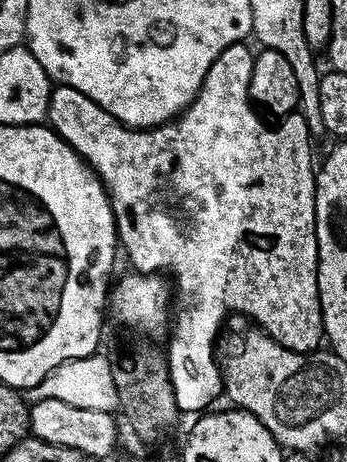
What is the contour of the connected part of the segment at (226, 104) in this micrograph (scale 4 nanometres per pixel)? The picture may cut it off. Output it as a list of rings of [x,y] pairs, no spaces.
[[[242,44],[230,45],[229,47],[225,47],[225,51],[221,51],[221,55],[217,55],[213,67],[209,67],[209,75],[205,75],[205,83],[201,83],[201,91],[193,99],[191,106],[188,109],[183,110],[183,112],[175,118],[173,123],[158,125],[152,129],[131,129],[127,125],[121,124],[121,122],[113,115],[109,115],[109,111],[105,111],[97,103],[93,103],[93,99],[89,99],[89,95],[81,95],[81,91],[77,91],[68,85],[55,85],[54,88],[52,88],[49,107],[47,108],[47,121],[49,122],[50,128],[54,129],[64,141],[69,142],[69,144],[78,151],[79,156],[82,157],[83,160],[95,170],[96,175],[102,179],[103,186],[107,189],[107,195],[111,198],[111,209],[115,212],[117,241],[121,246],[122,252],[124,249],[124,251],[127,252],[128,259],[131,260],[130,268],[140,273],[159,273],[160,271],[164,271],[163,269],[168,269],[168,271],[175,276],[175,285],[179,288],[179,293],[183,296],[183,301],[187,306],[180,311],[179,318],[177,318],[176,321],[174,318],[173,336],[166,342],[168,345],[167,347],[165,346],[165,356],[167,358],[167,370],[171,376],[171,382],[173,383],[173,395],[177,395],[177,407],[179,408],[180,414],[183,415],[187,415],[187,413],[195,413],[194,415],[199,415],[204,411],[210,410],[212,406],[214,406],[211,404],[213,404],[218,397],[221,397],[221,394],[223,393],[223,375],[220,362],[217,360],[217,353],[215,357],[214,345],[215,336],[219,333],[219,320],[221,320],[230,309],[235,313],[244,313],[245,316],[252,317],[252,319],[255,320],[252,322],[254,322],[258,328],[262,329],[263,332],[268,333],[274,341],[281,343],[286,349],[291,349],[295,353],[314,353],[325,341],[323,316],[321,315],[321,307],[319,306],[319,288],[317,287],[317,267],[319,266],[319,244],[317,243],[317,235],[315,234],[315,174],[317,169],[314,164],[311,166],[311,144],[313,144],[313,138],[311,132],[307,130],[305,119],[301,115],[288,115],[282,118],[282,120],[278,122],[279,126],[277,126],[276,129],[270,129],[270,127],[258,117],[260,114],[257,112],[256,106],[252,104],[251,92],[249,91],[249,83],[251,82],[251,72],[253,71],[255,58],[252,50],[249,51],[243,48],[247,47],[244,47]]]

